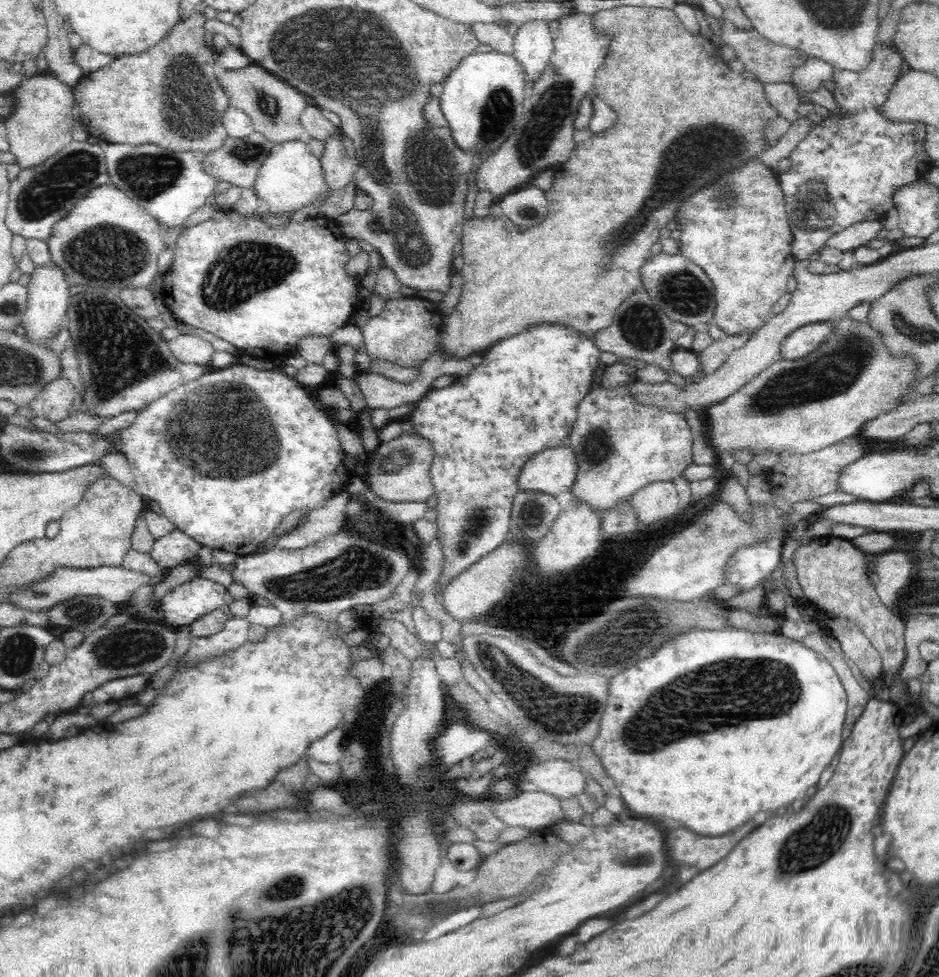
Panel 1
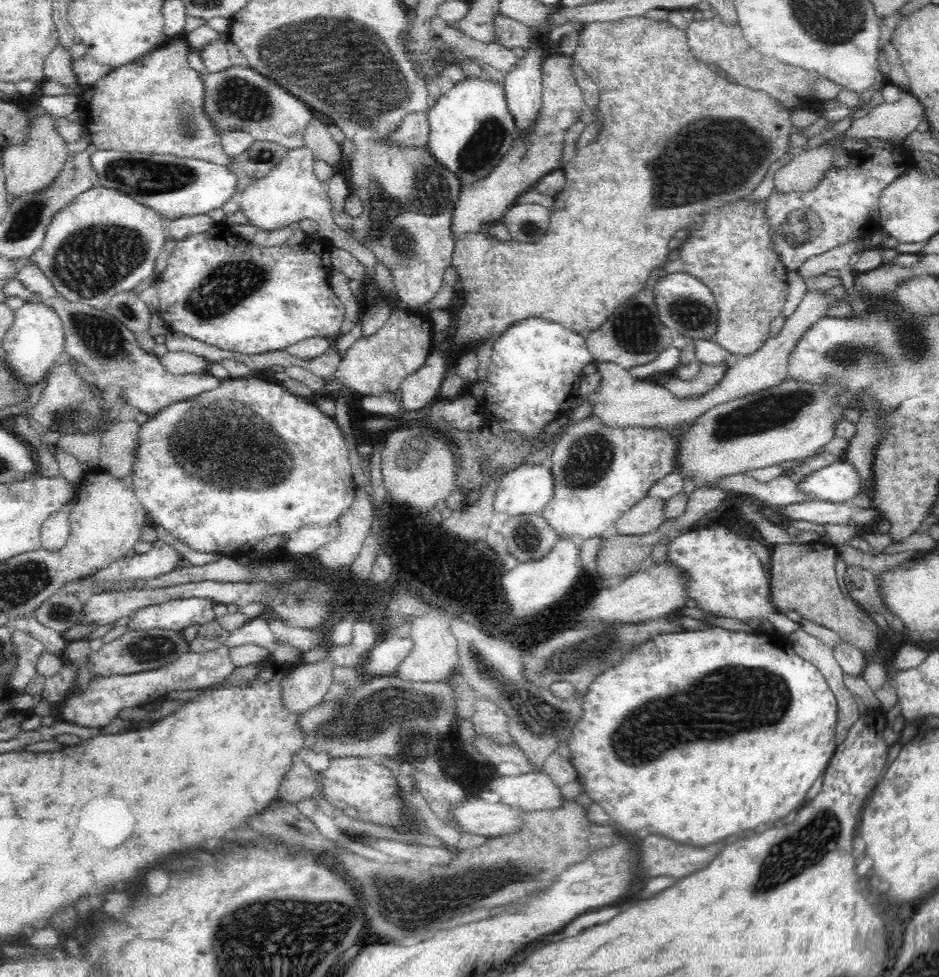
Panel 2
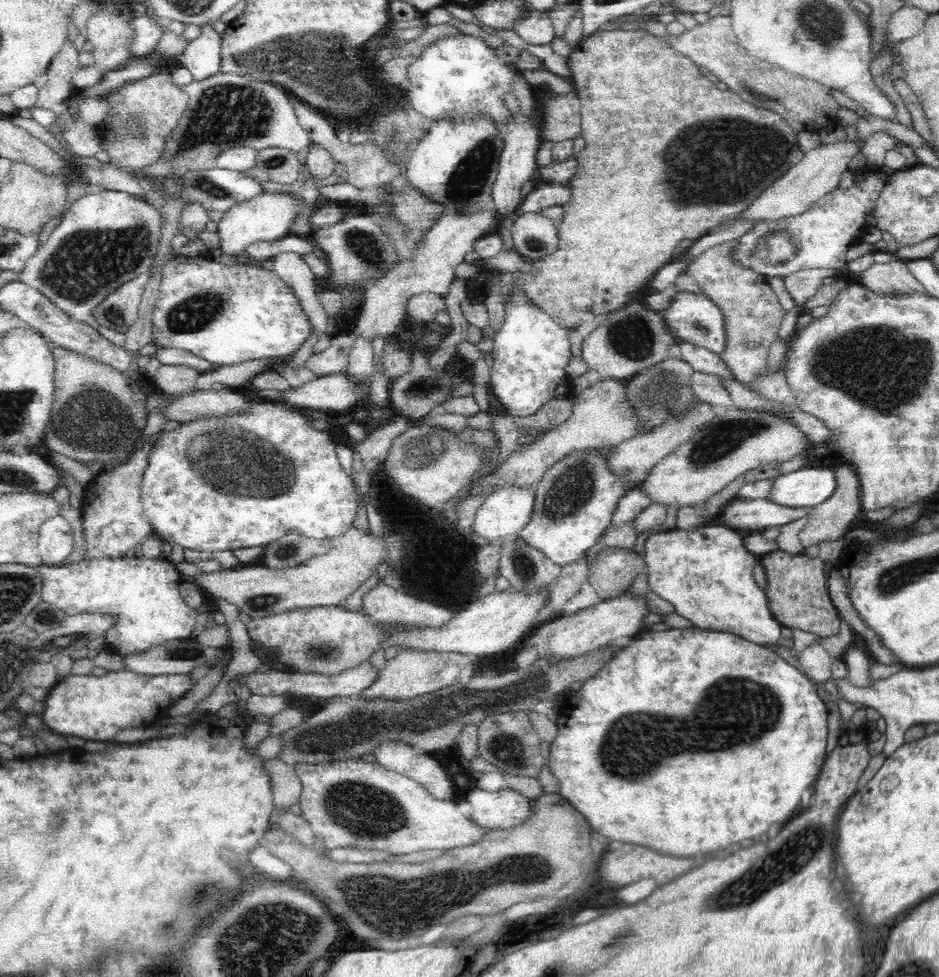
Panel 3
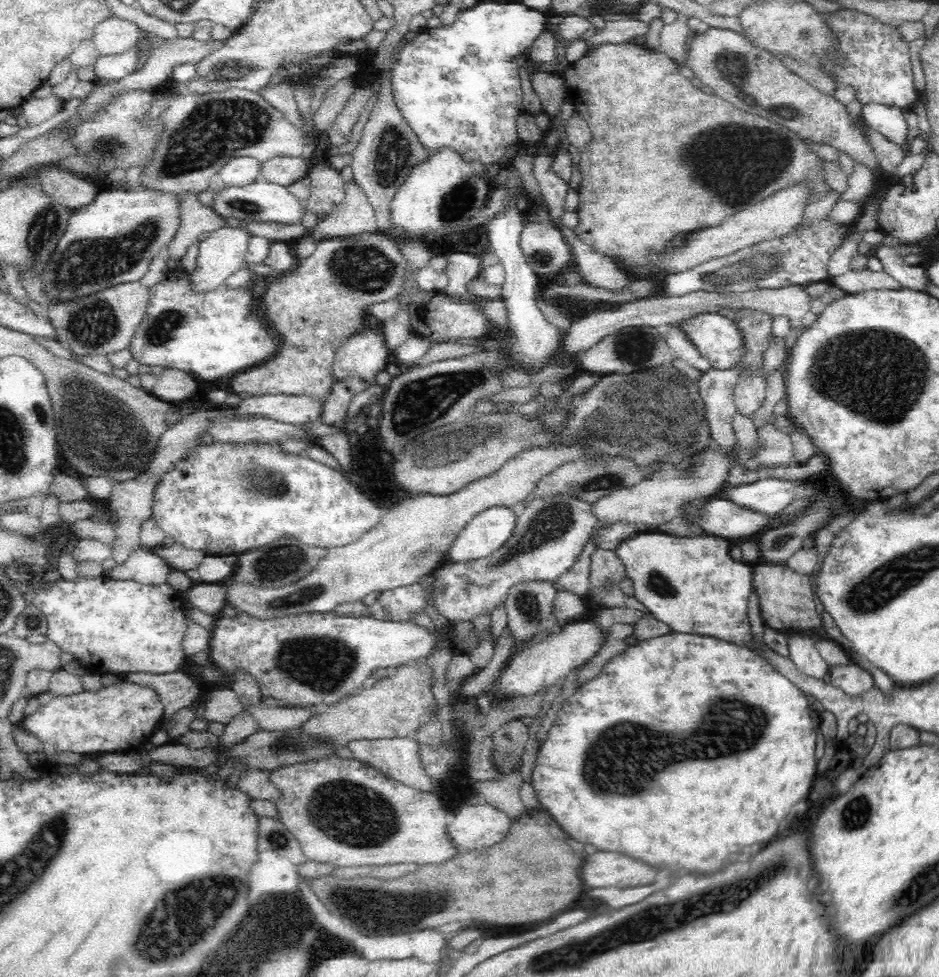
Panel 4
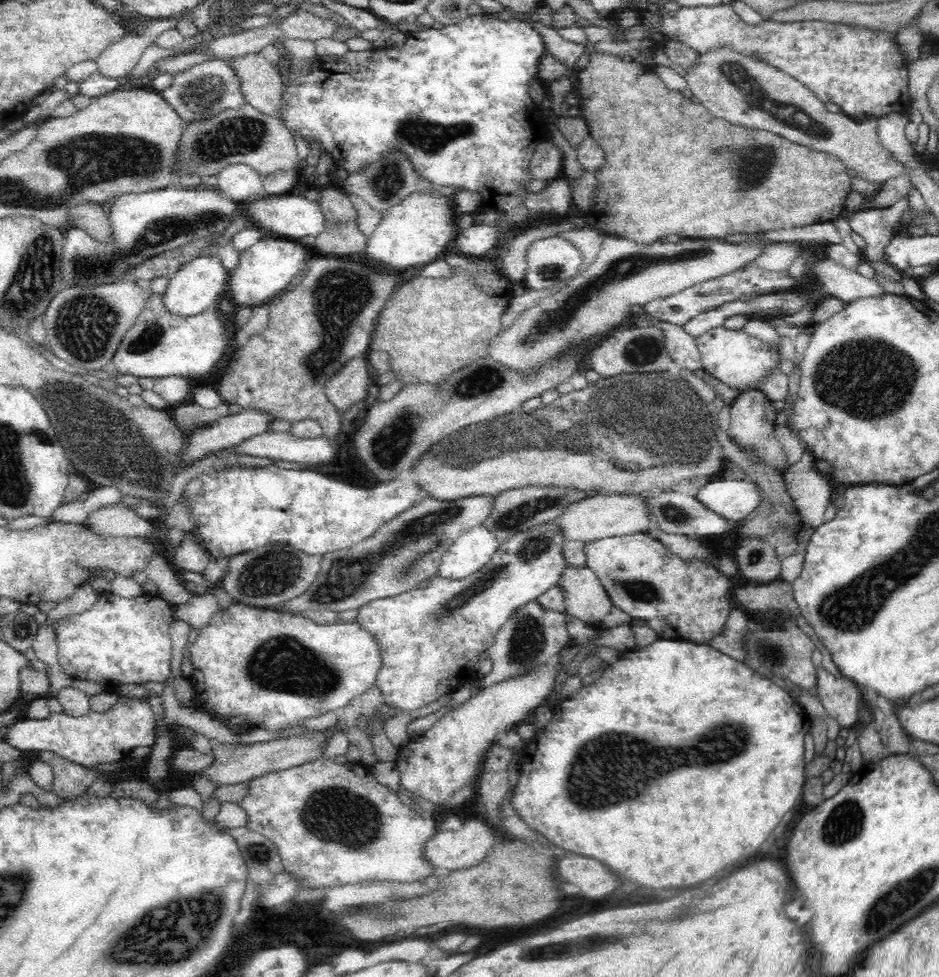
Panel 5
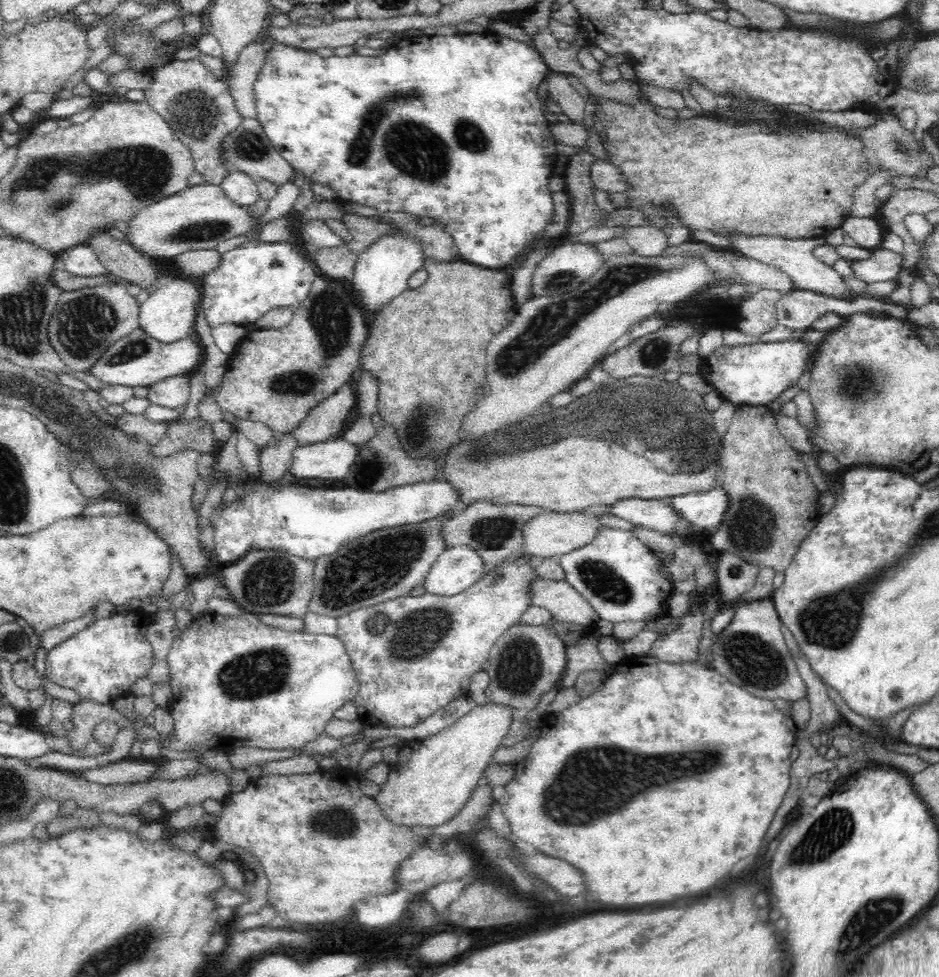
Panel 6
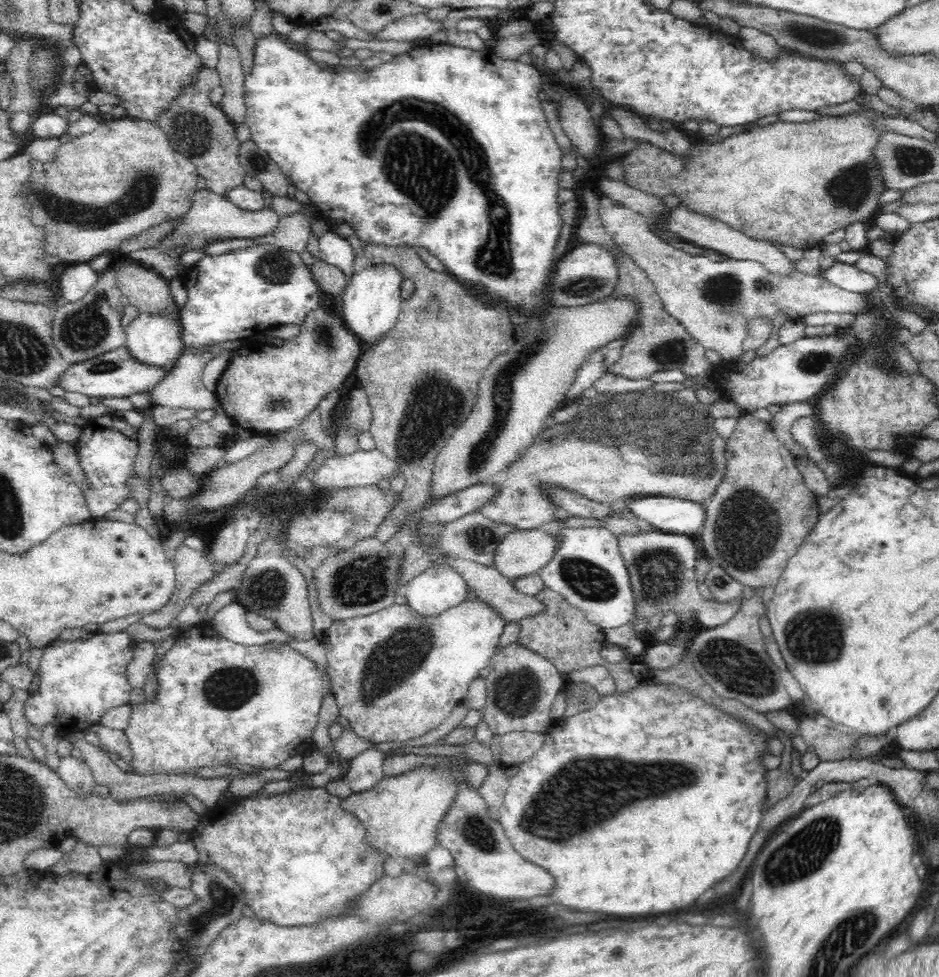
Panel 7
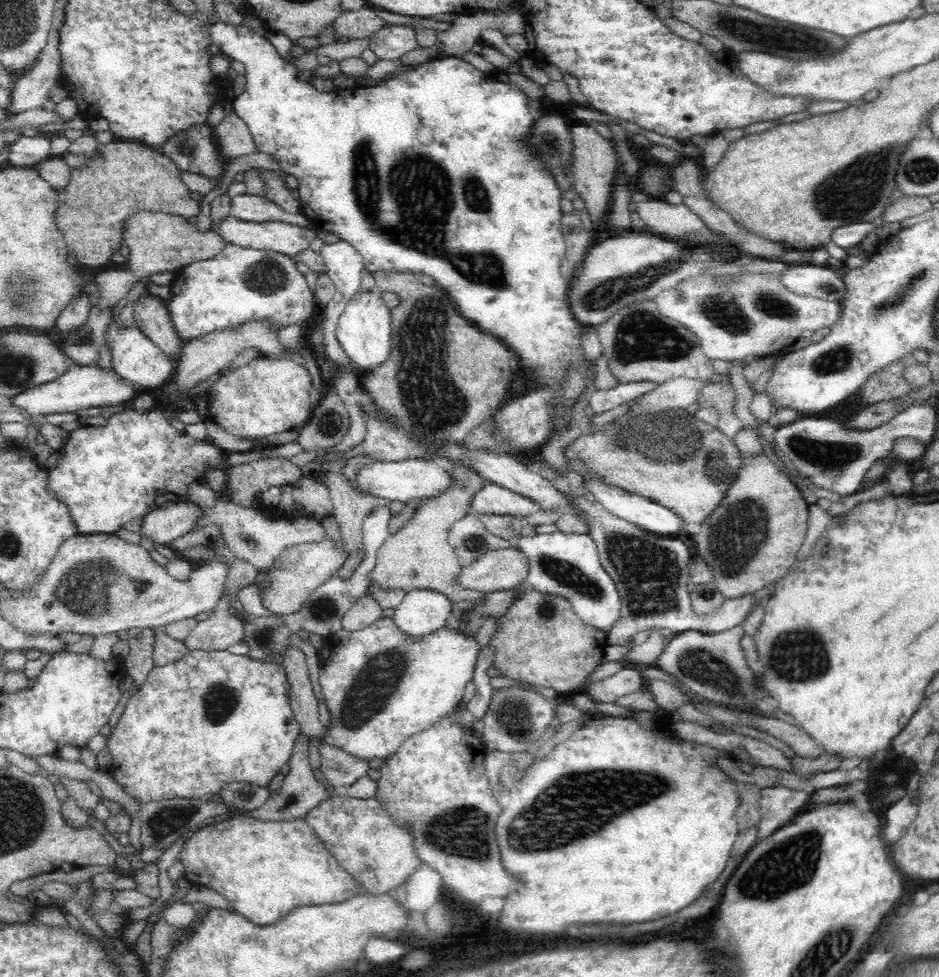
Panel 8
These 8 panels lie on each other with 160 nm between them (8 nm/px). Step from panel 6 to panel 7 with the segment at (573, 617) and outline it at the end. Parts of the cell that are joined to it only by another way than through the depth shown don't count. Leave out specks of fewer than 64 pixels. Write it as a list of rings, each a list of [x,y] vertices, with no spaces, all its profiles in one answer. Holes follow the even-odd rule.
[[[440,558],[436,560],[436,563],[450,563],[450,565],[456,565],[458,571],[464,575],[464,579],[468,581],[469,592],[476,593],[476,598],[479,600],[488,601],[490,605],[494,605],[496,611],[500,611],[506,622],[508,621],[520,621],[530,615],[540,614],[540,612],[546,612],[548,605],[544,599],[531,594],[525,594],[516,587],[516,578],[508,577],[504,573],[500,573],[496,567],[490,565],[481,565],[476,561],[467,561],[466,559],[458,558]]]

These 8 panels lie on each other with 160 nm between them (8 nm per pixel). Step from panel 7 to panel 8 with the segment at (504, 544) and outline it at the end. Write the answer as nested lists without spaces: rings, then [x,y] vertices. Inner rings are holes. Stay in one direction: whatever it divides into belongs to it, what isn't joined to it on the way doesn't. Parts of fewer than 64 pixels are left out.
[[[508,545],[490,549],[474,564],[462,568],[460,583],[471,590],[483,590],[487,595],[500,590],[512,590],[525,584],[530,574],[530,557],[518,547]]]

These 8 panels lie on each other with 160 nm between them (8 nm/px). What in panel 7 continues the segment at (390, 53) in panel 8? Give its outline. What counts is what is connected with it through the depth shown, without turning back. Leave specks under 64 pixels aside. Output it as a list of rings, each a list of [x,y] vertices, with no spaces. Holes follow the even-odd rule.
[[[426,9],[395,20],[373,35],[376,40],[404,40],[418,42],[420,37],[430,37],[444,30],[444,22],[430,19]]]

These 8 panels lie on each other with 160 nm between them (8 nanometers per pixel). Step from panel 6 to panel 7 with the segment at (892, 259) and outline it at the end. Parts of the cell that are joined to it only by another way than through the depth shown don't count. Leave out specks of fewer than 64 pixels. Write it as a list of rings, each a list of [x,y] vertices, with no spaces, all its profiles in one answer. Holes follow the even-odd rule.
[[[836,261],[828,270],[821,272],[821,278],[828,279],[834,285],[840,285],[852,292],[872,292],[878,286],[876,275],[862,271],[855,264]]]

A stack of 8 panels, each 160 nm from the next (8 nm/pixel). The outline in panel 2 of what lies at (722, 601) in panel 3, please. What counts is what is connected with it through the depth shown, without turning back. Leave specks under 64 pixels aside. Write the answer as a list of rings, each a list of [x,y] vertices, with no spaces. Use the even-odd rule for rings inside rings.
[[[726,528],[718,530],[686,531],[673,535],[670,539],[668,550],[672,557],[680,561],[684,568],[692,573],[692,595],[698,608],[710,612],[716,617],[734,618],[749,622],[760,620],[770,622],[774,632],[784,635],[785,638],[802,624],[787,618],[784,612],[776,610],[770,602],[769,580],[764,573],[764,566],[756,552],[748,543]]]

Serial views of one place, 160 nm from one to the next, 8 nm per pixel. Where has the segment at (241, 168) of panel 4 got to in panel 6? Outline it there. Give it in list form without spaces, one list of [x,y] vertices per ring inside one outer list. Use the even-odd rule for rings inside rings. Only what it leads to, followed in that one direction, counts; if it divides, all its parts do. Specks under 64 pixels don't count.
[[[230,170],[222,178],[220,185],[225,195],[238,206],[251,209],[252,205],[261,198],[256,179],[242,171]]]

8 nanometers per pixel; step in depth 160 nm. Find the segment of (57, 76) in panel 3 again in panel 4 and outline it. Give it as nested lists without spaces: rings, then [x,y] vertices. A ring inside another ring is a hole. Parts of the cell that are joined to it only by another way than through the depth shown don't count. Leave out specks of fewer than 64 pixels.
[[[52,92],[47,94],[47,97],[28,97],[24,102],[22,102],[23,106],[23,116],[27,123],[26,127],[38,126],[44,123],[48,118],[54,117],[58,112],[62,111],[64,106],[68,104],[64,104],[64,99],[58,95],[58,93]]]

